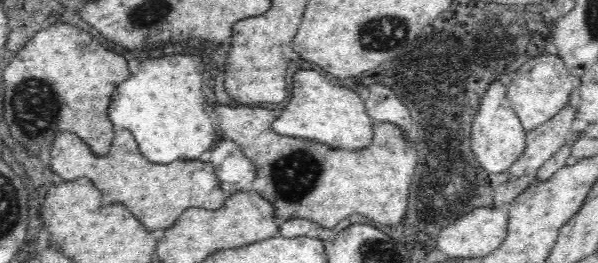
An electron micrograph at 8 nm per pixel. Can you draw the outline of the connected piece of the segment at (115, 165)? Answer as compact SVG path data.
M115 130L110 151L106 155L95 155L91 147L79 138L79 135L71 131L59 131L54 136L50 148L51 170L58 174L64 181L72 181L75 178L87 177L93 180L93 184L102 192L102 201L105 206L111 206L115 202L125 204L149 230L166 230L189 207L199 207L207 210L220 209L227 200L228 195L219 186L219 180L215 175L214 166L210 162L199 162L199 159L190 161L175 161L169 164L148 162L139 150L133 134L129 130Z

